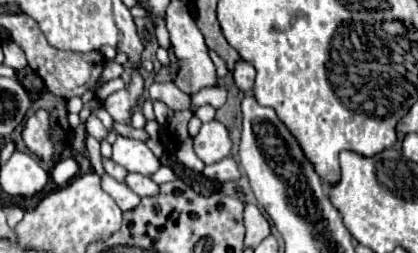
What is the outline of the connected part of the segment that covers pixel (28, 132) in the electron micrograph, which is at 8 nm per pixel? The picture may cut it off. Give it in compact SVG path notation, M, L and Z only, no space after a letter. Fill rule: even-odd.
M37 111L25 120L22 138L28 146L28 150L38 158L50 158L54 154L54 146L48 138L50 132L50 120L47 111Z

